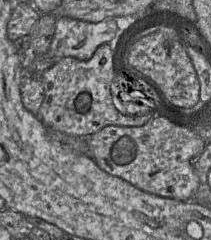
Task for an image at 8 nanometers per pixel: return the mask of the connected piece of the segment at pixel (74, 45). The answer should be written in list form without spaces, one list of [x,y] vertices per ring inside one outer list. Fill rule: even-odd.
[[[58,17],[47,53],[57,59],[74,57],[89,60],[100,45],[109,43],[115,37],[117,30],[114,18],[93,23]]]

